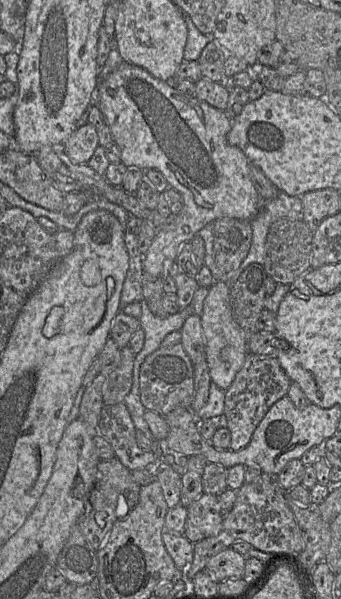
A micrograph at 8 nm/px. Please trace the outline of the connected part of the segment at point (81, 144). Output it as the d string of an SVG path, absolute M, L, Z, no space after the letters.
M86 123L78 127L64 143L64 149L71 161L78 165L85 165L91 159L99 145L96 128Z

